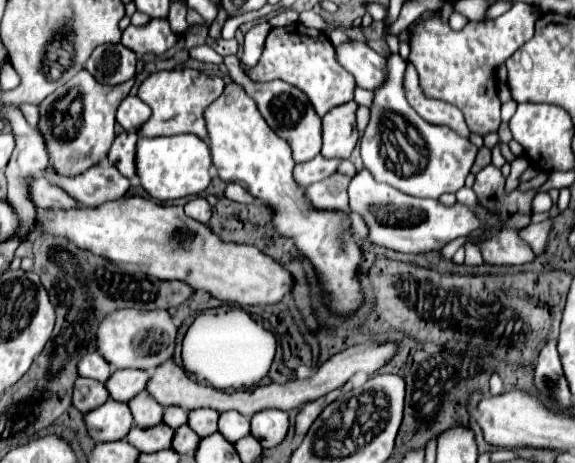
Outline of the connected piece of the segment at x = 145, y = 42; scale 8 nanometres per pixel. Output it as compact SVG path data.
M152 18L144 26L132 26L130 24L122 32L124 46L132 48L138 56L164 54L172 46L176 46L178 40L180 40L180 36L176 32L172 32L168 18Z

